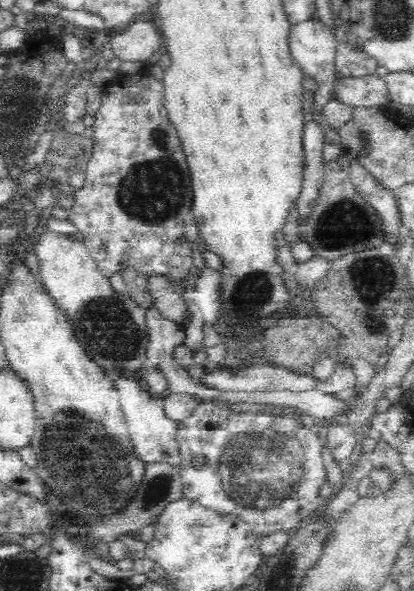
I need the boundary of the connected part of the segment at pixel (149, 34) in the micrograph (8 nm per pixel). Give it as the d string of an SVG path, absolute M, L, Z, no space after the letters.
M136 17L128 26L110 35L117 58L123 61L148 60L157 49L163 49L161 30L156 20Z

